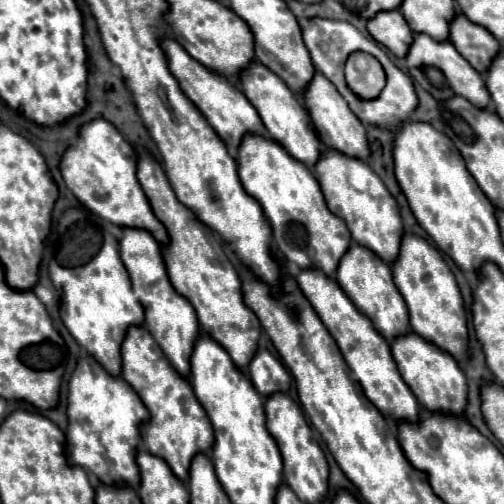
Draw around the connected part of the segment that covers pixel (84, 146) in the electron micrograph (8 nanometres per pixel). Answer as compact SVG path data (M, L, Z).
M96 118L82 124L76 144L68 146L60 160L60 172L72 194L94 214L122 228L148 230L158 242L164 242L164 226L156 222L136 178L136 152L110 122Z

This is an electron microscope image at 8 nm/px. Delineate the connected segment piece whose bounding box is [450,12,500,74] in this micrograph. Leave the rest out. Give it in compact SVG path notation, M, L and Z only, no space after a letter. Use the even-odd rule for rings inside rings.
M456 12L454 20L450 22L450 42L480 74L488 70L488 58L500 50L500 44L488 30L468 22L468 18L464 18L460 12Z

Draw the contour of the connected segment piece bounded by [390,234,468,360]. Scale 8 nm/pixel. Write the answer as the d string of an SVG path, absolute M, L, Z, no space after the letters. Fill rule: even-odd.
M404 234L400 242L400 252L396 260L390 264L390 268L392 268L394 284L404 296L404 302L408 306L412 332L420 334L422 338L428 338L432 344L440 346L456 360L464 358L468 348L468 326L466 326L464 302L456 286L454 274L450 272L440 252L424 238L416 234Z

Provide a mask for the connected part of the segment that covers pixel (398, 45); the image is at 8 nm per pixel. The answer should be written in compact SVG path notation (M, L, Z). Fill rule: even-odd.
M400 10L378 12L374 18L368 20L366 28L376 42L384 44L398 58L402 58L408 52L408 46L414 38L414 32L406 24Z

